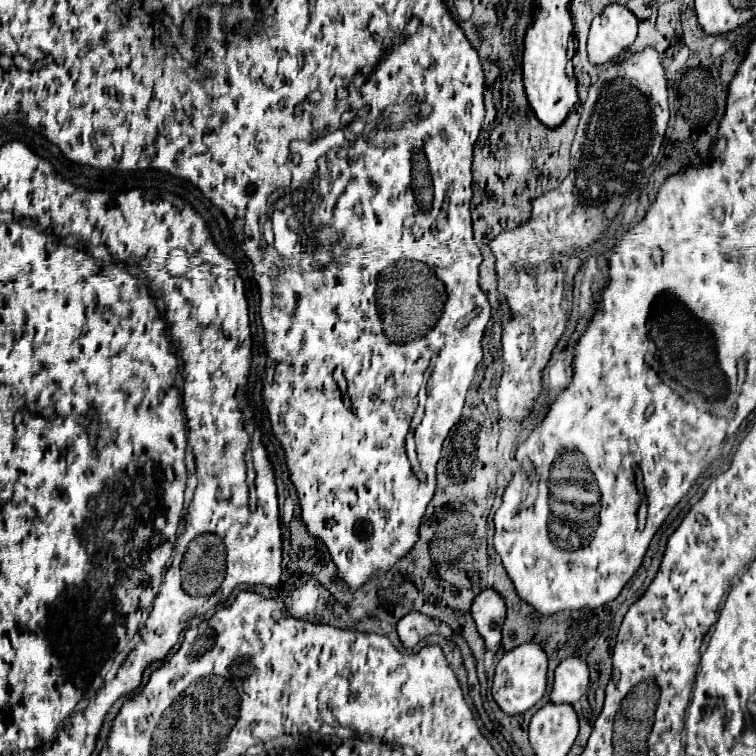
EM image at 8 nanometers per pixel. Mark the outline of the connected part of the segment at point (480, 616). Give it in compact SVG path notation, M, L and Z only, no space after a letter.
M486 589L474 599L472 619L474 619L476 631L484 639L486 651L492 651L492 653L498 651L498 647L500 647L500 625L502 625L504 617L506 617L506 607L504 607L502 597L496 591Z

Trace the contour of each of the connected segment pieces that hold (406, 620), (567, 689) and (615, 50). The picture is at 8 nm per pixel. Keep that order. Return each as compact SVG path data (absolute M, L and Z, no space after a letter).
M418 611L408 613L398 623L398 635L400 635L400 641L402 641L404 649L414 649L420 641L424 641L424 639L428 639L430 635L436 635L436 633L446 637L450 643L456 641L452 631L446 625L442 625L436 619L428 619L426 615L422 615Z
M574 655L562 661L554 673L554 685L550 693L550 703L568 703L574 705L588 689L588 667Z
M610 5L602 15L604 19L592 21L588 35L588 61L592 65L614 61L636 39L638 19L624 5Z

